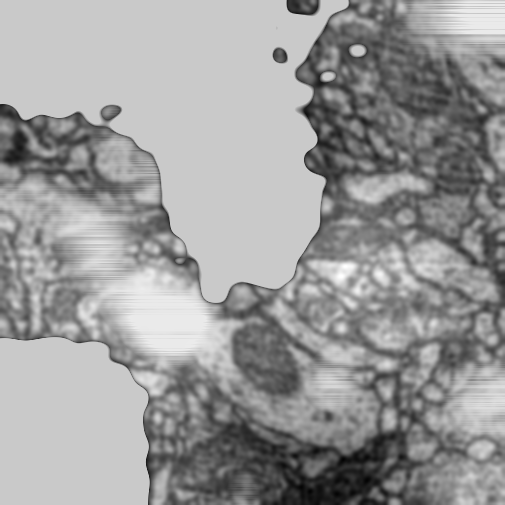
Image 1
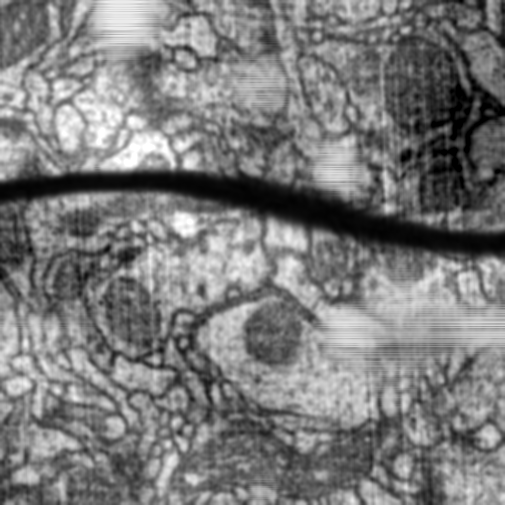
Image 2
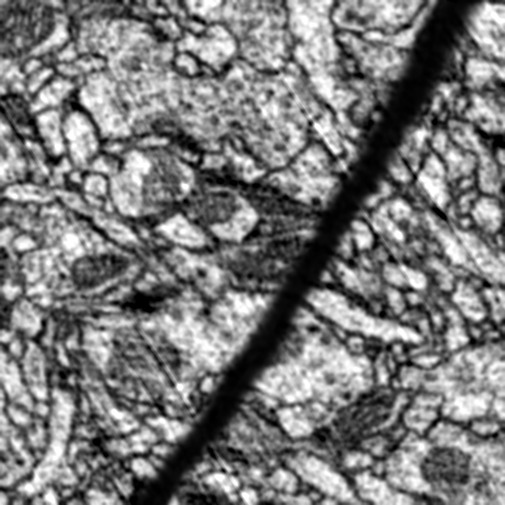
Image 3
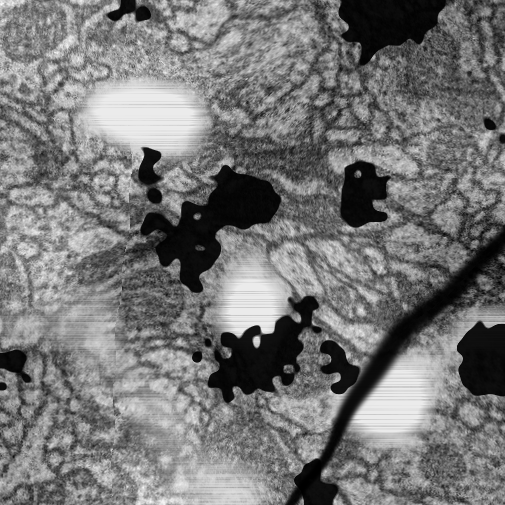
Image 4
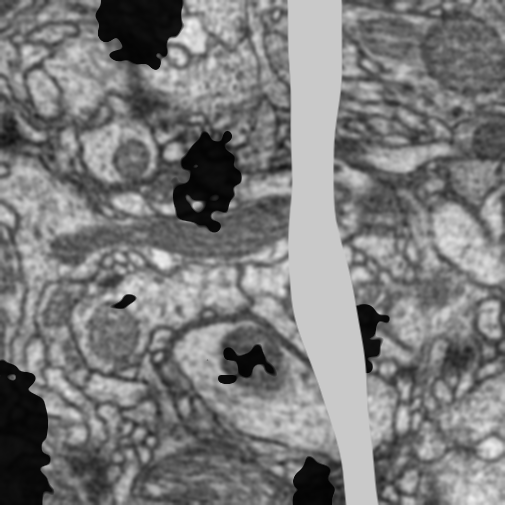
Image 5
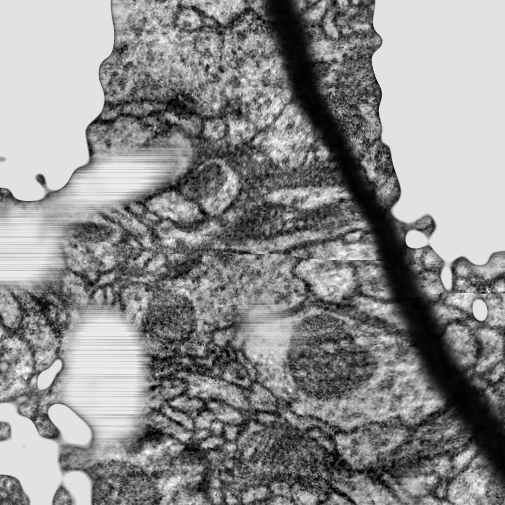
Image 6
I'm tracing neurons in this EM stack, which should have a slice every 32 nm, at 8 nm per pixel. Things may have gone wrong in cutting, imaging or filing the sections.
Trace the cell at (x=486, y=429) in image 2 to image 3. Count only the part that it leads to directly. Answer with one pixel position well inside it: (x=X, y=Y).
(x=484, y=428)

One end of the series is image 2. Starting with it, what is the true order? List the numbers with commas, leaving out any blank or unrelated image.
2, 5, 1, 4, 3, 6

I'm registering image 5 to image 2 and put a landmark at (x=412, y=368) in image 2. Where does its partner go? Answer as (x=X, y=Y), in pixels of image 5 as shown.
(x=424, y=390)

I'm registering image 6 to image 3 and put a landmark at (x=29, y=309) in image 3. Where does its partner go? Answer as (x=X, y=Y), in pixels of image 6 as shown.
(x=77, y=283)

